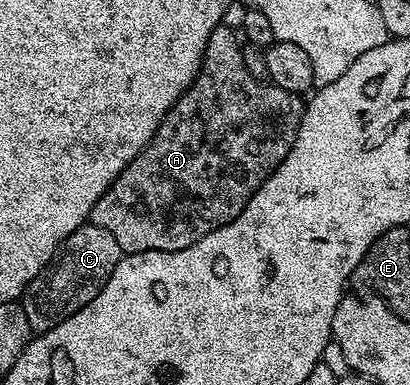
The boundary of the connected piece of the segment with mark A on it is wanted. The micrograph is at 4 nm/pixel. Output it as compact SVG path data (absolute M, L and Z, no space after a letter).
M220 25L215 28L215 32L211 32L211 36L207 40L207 48L203 52L201 67L195 76L193 85L185 90L181 99L169 109L167 116L159 124L153 139L142 148L139 156L135 156L135 160L131 160L131 164L127 164L127 168L123 168L121 175L111 184L111 188L107 188L107 192L103 192L103 196L99 196L95 208L89 213L89 222L111 232L111 236L115 236L115 244L119 244L119 248L125 254L138 254L148 250L182 250L195 244L195 240L203 240L203 236L231 224L231 220L235 220L235 216L239 216L243 212L243 208L249 203L251 196L255 196L258 188L268 180L271 172L275 172L275 168L279 168L279 164L287 156L287 152L291 152L291 144L295 144L295 136L299 132L301 123L302 95L292 94L268 81L261 81L251 76L247 72L246 65L243 64L242 47L243 42L236 29Z

